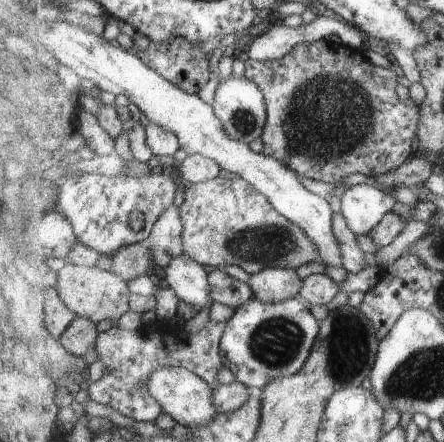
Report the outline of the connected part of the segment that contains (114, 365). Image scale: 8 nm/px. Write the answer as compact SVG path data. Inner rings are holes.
M161 319L143 325L142 329L130 331L119 326L101 332L96 341L98 359L106 367L106 374L89 385L89 399L116 409L122 415L137 421L155 422L164 412L157 398L149 391L150 375L157 368L187 368L208 382L213 388L218 388L219 373L225 366L222 354L222 337L227 322L209 320L206 326L196 331L183 331L183 324L171 327Z

